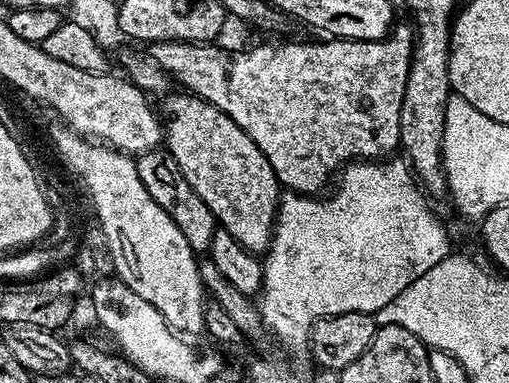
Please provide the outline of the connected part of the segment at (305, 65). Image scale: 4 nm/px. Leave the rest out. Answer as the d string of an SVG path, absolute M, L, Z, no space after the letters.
M395 26L392 34L385 39L335 39L330 37L322 42L326 43L278 43L275 47L266 43L263 47L252 48L245 55L242 51L225 51L222 47L214 47L218 45L213 42L189 43L188 41L159 39L158 42L149 44L148 54L154 58L156 65L160 65L160 69L164 69L164 73L171 81L177 86L178 83L182 86L179 88L185 89L191 95L200 96L204 101L216 105L216 109L228 113L228 117L232 117L232 121L236 121L236 125L240 125L240 129L244 129L244 133L248 133L248 137L252 137L252 141L256 141L256 149L260 149L260 153L264 153L264 157L268 157L268 165L272 165L279 184L287 192L317 196L327 190L328 184L335 178L336 173L341 172L342 168L351 160L382 161L393 156L390 155L393 151L399 150L400 105L404 101L404 85L408 85L408 69L414 48L412 31L409 26Z

